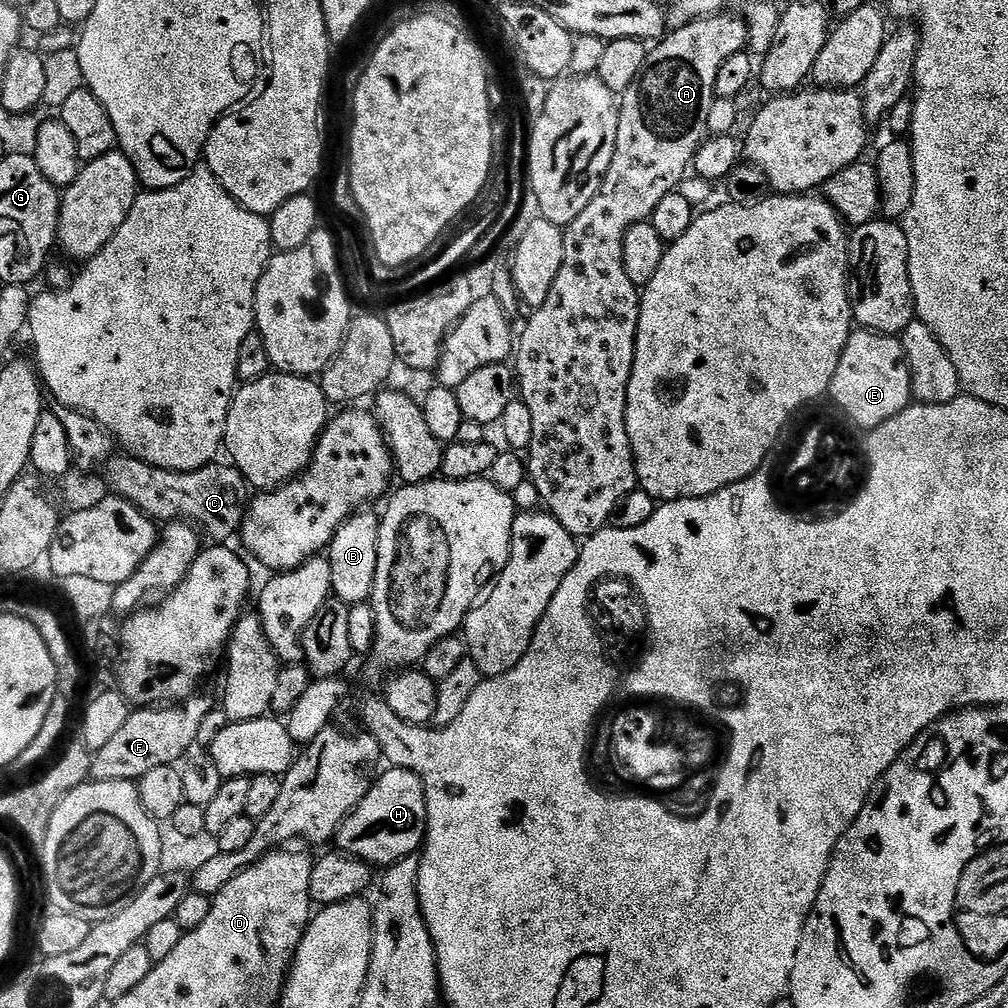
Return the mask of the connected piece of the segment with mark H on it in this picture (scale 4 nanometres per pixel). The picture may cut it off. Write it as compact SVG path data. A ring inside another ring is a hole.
M389 767L387 771L374 780L362 802L358 802L355 810L340 823L334 837L339 851L380 870L402 858L417 855L428 828L426 790L422 786L422 778L405 768Z

